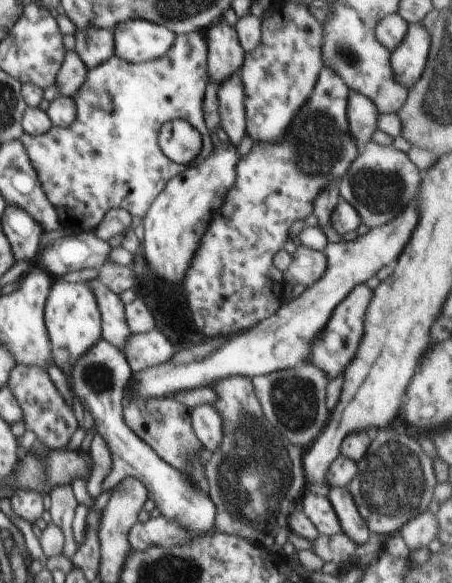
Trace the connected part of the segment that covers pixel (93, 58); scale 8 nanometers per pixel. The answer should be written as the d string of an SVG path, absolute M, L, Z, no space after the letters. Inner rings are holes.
M88 27L74 33L75 52L86 65L93 69L115 55L115 38L111 29Z

